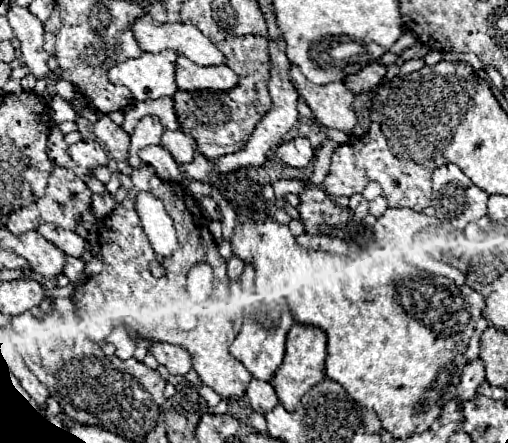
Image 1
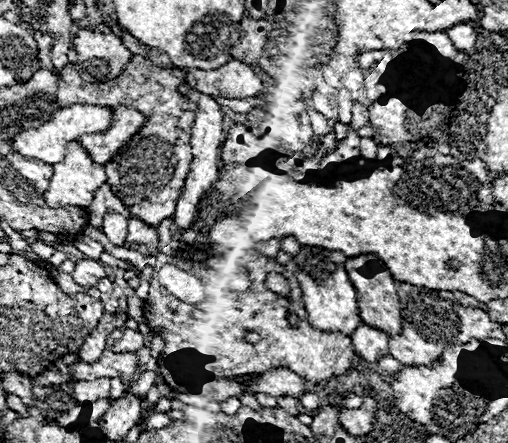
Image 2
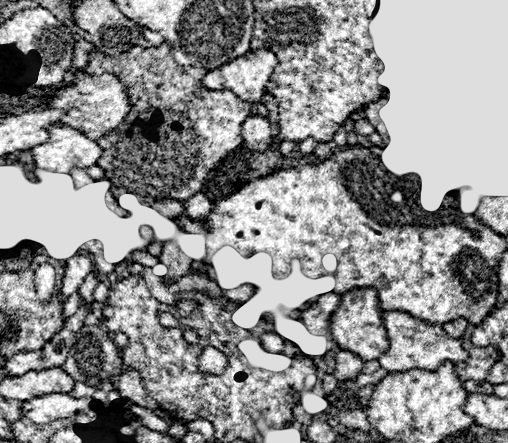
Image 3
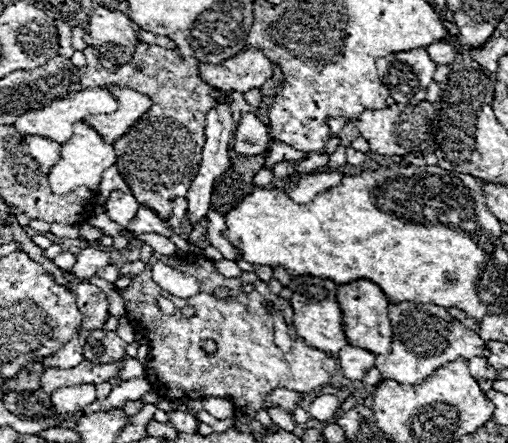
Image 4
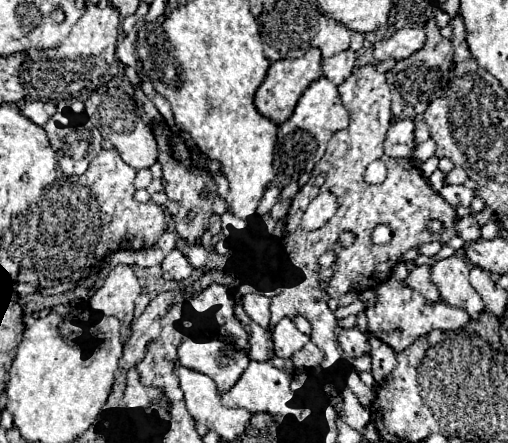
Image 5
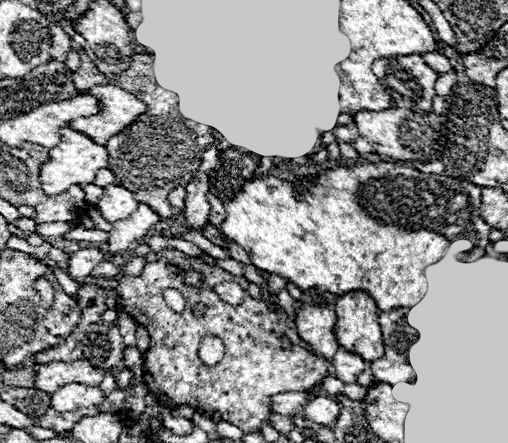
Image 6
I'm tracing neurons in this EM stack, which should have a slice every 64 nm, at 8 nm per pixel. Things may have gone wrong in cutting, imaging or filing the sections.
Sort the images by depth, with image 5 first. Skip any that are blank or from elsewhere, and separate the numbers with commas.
5, 1, 2, 4, 6, 3

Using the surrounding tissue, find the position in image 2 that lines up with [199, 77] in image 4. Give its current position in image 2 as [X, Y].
[188, 88]

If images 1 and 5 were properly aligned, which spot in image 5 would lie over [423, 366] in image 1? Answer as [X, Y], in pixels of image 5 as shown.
[192, 19]

